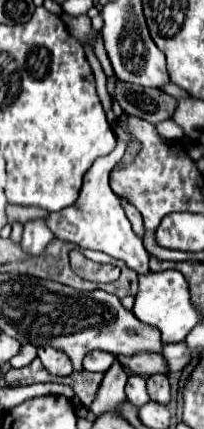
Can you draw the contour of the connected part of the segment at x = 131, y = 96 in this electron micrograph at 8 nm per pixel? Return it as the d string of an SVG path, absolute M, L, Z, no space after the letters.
M114 77L114 81L114 101L122 107L126 115L136 115L140 119L146 119L148 123L160 123L164 119L170 119L176 105L174 97L166 95L160 89L146 89L142 85L120 81L118 77Z

